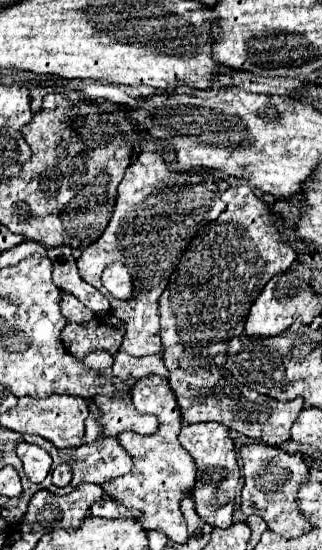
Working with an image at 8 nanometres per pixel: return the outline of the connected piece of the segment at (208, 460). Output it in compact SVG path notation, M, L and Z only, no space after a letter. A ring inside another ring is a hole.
M199 422L199 424L191 424L191 426L183 426L181 434L179 434L179 442L193 456L193 460L197 464L193 500L195 500L195 510L197 510L199 518L211 526L229 528L233 524L231 510L233 510L233 502L235 502L235 490L237 490L241 477L231 432L219 422Z

